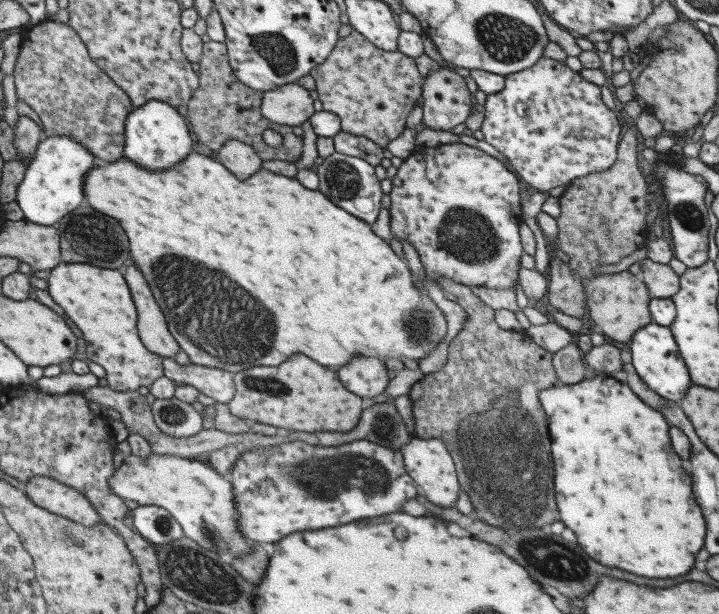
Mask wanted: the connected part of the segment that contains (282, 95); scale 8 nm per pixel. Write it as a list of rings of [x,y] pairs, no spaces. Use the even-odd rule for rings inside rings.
[[[296,82],[263,91],[262,117],[277,125],[299,126],[314,113],[309,91]]]

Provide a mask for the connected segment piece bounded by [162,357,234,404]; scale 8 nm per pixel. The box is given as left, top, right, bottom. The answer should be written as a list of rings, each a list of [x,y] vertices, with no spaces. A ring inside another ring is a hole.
[[[163,357],[162,372],[173,383],[195,388],[215,403],[229,403],[234,395],[234,374],[223,369],[191,363],[179,365],[173,357]]]

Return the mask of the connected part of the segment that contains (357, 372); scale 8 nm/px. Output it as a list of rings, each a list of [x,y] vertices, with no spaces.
[[[356,354],[343,368],[337,372],[339,382],[355,396],[373,398],[385,391],[389,378],[386,366],[373,356]]]

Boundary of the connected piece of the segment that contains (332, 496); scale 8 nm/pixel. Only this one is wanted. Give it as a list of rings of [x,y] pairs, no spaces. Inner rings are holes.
[[[355,440],[337,448],[290,441],[244,450],[239,456],[227,478],[232,484],[238,529],[242,537],[251,542],[273,543],[299,530],[329,528],[359,518],[401,512],[401,504],[409,498],[416,498],[417,494],[416,484],[405,472],[400,452],[383,448],[369,440]]]

